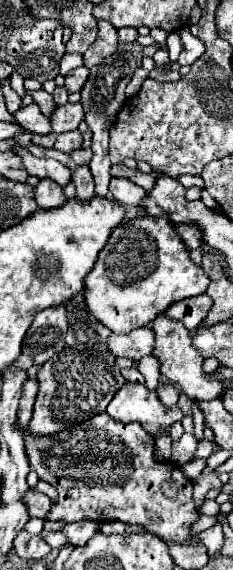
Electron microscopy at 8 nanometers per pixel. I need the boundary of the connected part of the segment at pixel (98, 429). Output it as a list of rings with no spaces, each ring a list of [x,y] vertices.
[[[101,412],[47,438],[35,438],[25,430],[23,440],[31,470],[39,474],[39,480],[59,490],[59,502],[51,506],[49,520],[121,520],[139,524],[161,540],[173,540],[177,544],[199,542],[189,530],[199,518],[197,512],[193,518],[193,482],[177,466],[153,458],[153,438],[139,422],[123,424]]]

